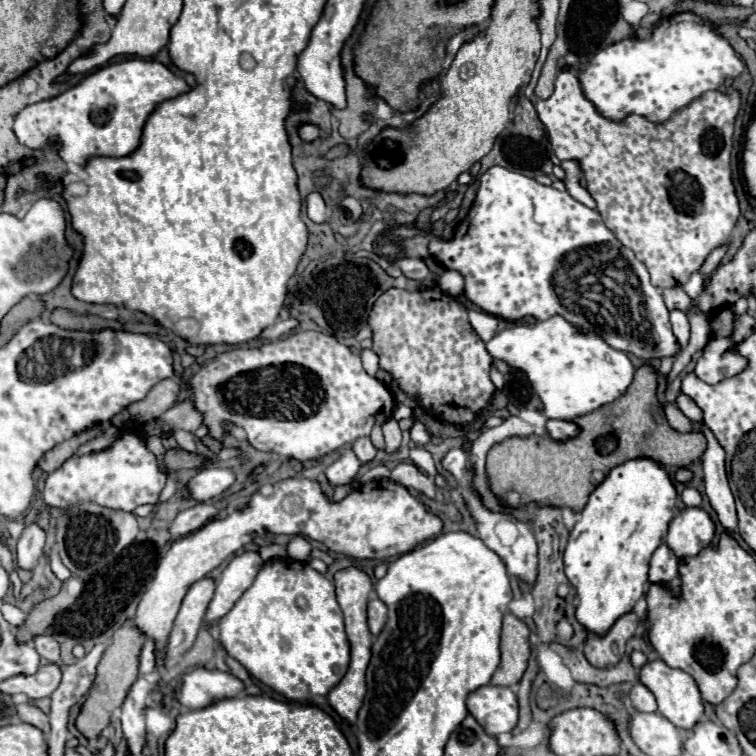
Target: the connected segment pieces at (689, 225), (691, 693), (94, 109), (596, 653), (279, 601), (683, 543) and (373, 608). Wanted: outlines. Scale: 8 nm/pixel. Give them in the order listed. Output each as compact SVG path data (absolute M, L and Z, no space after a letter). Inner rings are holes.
M566 70L556 78L554 94L548 100L538 100L534 106L538 118L546 126L554 154L560 160L580 160L586 188L596 200L604 224L624 246L634 250L640 262L646 264L654 286L670 288L688 282L690 274L698 272L706 256L728 242L740 216L730 170L732 132L740 110L738 92L706 92L664 124L652 124L642 116L628 116L622 122L612 122L600 116L592 102L586 100L580 90L578 72Z
M654 660L640 668L640 682L656 696L658 712L664 718L668 718L674 726L678 726L680 730L686 730L686 732L692 730L696 726L696 722L704 716L704 700L702 700L702 694L690 674L670 668L662 660Z
M134 58L134 60L116 62L116 64L106 64L98 68L96 72L92 72L90 76L82 78L76 86L68 88L66 92L50 100L42 100L42 102L26 106L14 120L14 134L20 144L32 150L40 150L52 144L64 162L86 164L90 156L128 156L138 148L144 122L152 114L152 110L160 102L176 98L178 94L188 92L188 90L190 86L182 78L176 78L164 64L156 60Z
M634 612L616 620L606 636L588 634L584 644L584 656L596 668L612 668L616 666L626 654L626 642L636 634L638 616Z
M270 560L260 568L254 584L242 594L234 608L220 620L220 644L236 658L256 680L284 694L288 700L308 702L314 696L326 696L344 676L350 662L350 644L344 632L342 610L336 602L334 584L324 574L304 562ZM304 598L306 608L298 608L296 600Z
M684 508L668 528L666 544L678 558L696 556L714 540L714 522L702 508Z
M370 600L368 602L368 628L372 632L372 636L378 636L386 624L386 614L388 614L388 608L382 600Z

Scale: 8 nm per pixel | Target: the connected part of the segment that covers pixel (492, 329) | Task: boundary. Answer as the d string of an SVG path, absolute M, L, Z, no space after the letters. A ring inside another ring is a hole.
M470 310L470 325L474 328L474 332L482 338L482 342L488 342L496 334L498 319L482 310Z

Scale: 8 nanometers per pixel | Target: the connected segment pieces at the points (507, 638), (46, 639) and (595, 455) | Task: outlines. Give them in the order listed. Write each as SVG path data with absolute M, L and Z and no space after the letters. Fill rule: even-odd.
M506 614L502 622L502 636L500 636L500 650L502 662L494 672L490 684L496 686L512 686L518 684L522 674L526 672L528 658L530 658L530 628L524 620L516 618L514 614Z
M43 634L36 636L31 644L38 650L38 654L41 657L50 662L60 662L59 656L59 643L54 638L54 636L50 634Z
M642 366L636 370L634 380L628 386L626 394L616 398L612 404L598 408L596 412L590 412L588 416L576 418L574 422L582 426L582 432L578 434L578 438L574 438L570 442L552 442L544 434L540 438L534 438L534 436L508 438L508 440L496 444L488 452L488 460L486 460L486 474L488 474L490 490L498 496L498 494L504 494L508 488L514 488L522 494L522 500L526 504L534 502L538 506L556 506L556 508L568 506L570 510L580 512L586 506L588 496L594 492L594 488L618 464L644 456L644 458L656 460L664 468L670 468L670 466L688 468L706 450L706 438L702 432L700 432L700 450L660 450L660 448L656 448L656 440L660 438L660 434L664 430L666 432L674 432L674 430L664 422L664 412L656 400L656 372L650 370L648 366ZM610 412L616 412L620 418L612 426L606 426L604 414L610 414ZM650 428L654 430L652 432L654 436L648 442L642 442L640 450L632 450L632 444L636 444L640 440L640 436L644 432L648 432Z

